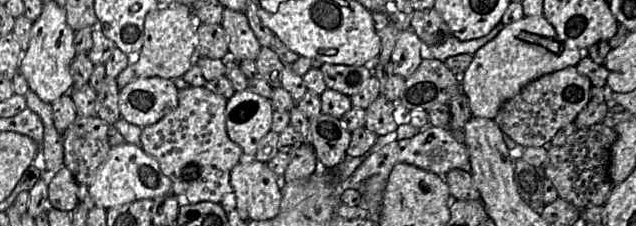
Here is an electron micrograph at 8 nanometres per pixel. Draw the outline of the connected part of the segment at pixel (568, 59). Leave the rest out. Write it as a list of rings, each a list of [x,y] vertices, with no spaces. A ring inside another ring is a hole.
[[[528,16],[509,25],[481,47],[461,76],[462,93],[468,100],[473,117],[494,119],[505,102],[539,77],[576,66],[584,52],[562,40],[542,16]]]

